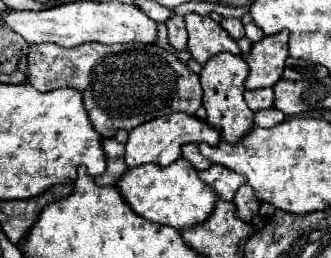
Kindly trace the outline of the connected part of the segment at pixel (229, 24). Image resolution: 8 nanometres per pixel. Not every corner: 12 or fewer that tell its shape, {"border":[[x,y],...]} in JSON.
{"border":[[225,18],[221,22],[233,40],[245,36],[239,18]]}

